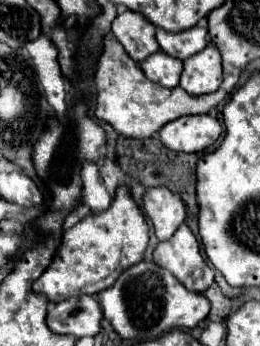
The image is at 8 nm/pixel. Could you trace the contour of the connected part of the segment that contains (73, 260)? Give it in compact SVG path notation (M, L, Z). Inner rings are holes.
M118 186L112 204L104 212L90 212L76 226L68 228L62 236L62 244L52 264L34 282L34 292L42 292L50 302L62 302L72 296L92 294L96 296L104 288L110 288L122 272L138 264L144 258L148 246L148 224L130 196L128 186Z

